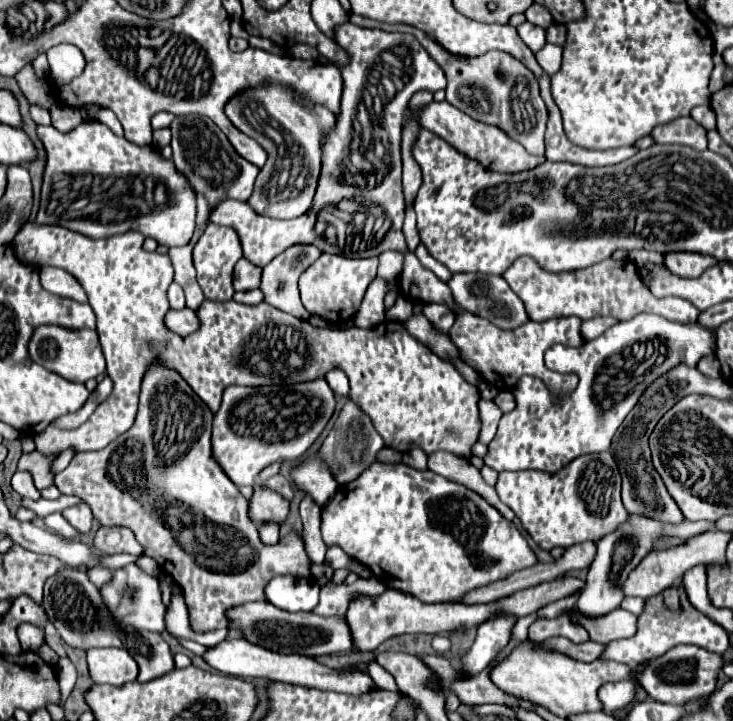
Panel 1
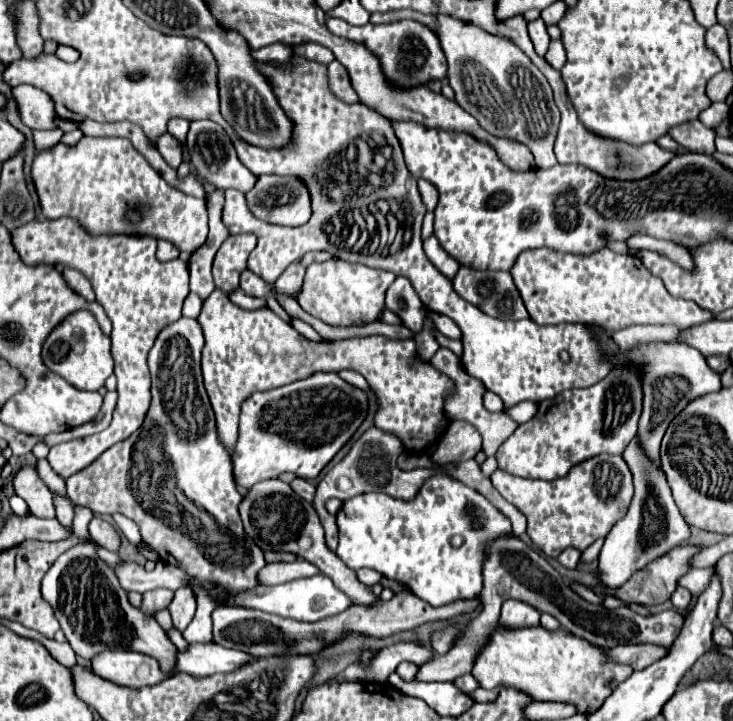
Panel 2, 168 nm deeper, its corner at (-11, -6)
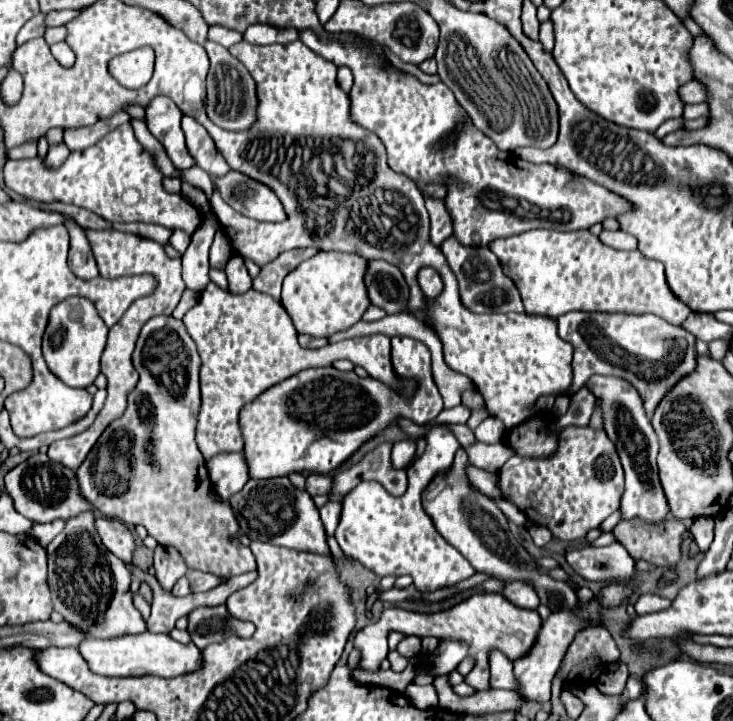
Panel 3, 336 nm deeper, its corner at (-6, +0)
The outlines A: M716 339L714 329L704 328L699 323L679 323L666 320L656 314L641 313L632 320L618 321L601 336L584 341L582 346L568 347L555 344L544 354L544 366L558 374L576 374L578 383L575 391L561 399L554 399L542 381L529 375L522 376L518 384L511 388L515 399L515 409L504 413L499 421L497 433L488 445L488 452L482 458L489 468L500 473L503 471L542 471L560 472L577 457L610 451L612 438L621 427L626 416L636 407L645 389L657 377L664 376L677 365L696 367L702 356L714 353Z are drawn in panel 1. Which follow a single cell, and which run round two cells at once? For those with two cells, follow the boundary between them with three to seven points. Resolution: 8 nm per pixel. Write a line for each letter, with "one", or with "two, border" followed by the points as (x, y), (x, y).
A: one

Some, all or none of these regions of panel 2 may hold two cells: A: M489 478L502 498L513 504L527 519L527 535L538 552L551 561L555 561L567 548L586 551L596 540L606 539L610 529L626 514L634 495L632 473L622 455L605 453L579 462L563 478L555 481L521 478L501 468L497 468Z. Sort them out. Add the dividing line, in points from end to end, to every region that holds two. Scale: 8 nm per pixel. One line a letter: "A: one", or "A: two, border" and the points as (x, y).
A: one

